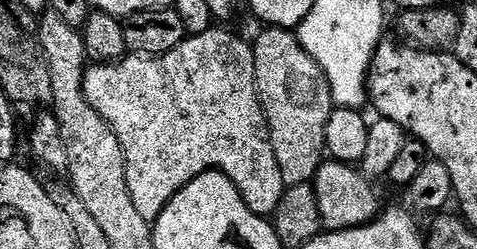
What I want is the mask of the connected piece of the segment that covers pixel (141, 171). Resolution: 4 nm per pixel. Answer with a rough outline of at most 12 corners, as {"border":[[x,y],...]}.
{"border":[[211,28],[87,65],[144,220],[219,170],[252,212],[287,187],[254,47]]}

